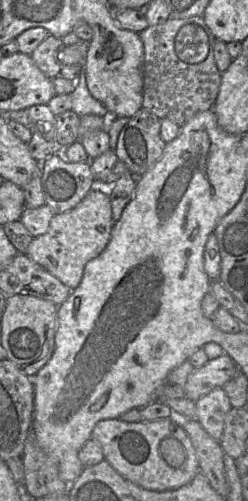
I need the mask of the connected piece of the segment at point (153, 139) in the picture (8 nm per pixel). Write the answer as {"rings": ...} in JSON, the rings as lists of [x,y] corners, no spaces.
{"rings":[[[142,109],[121,129],[114,152],[136,177],[143,176],[162,156],[166,143],[160,136],[161,120]]]}

